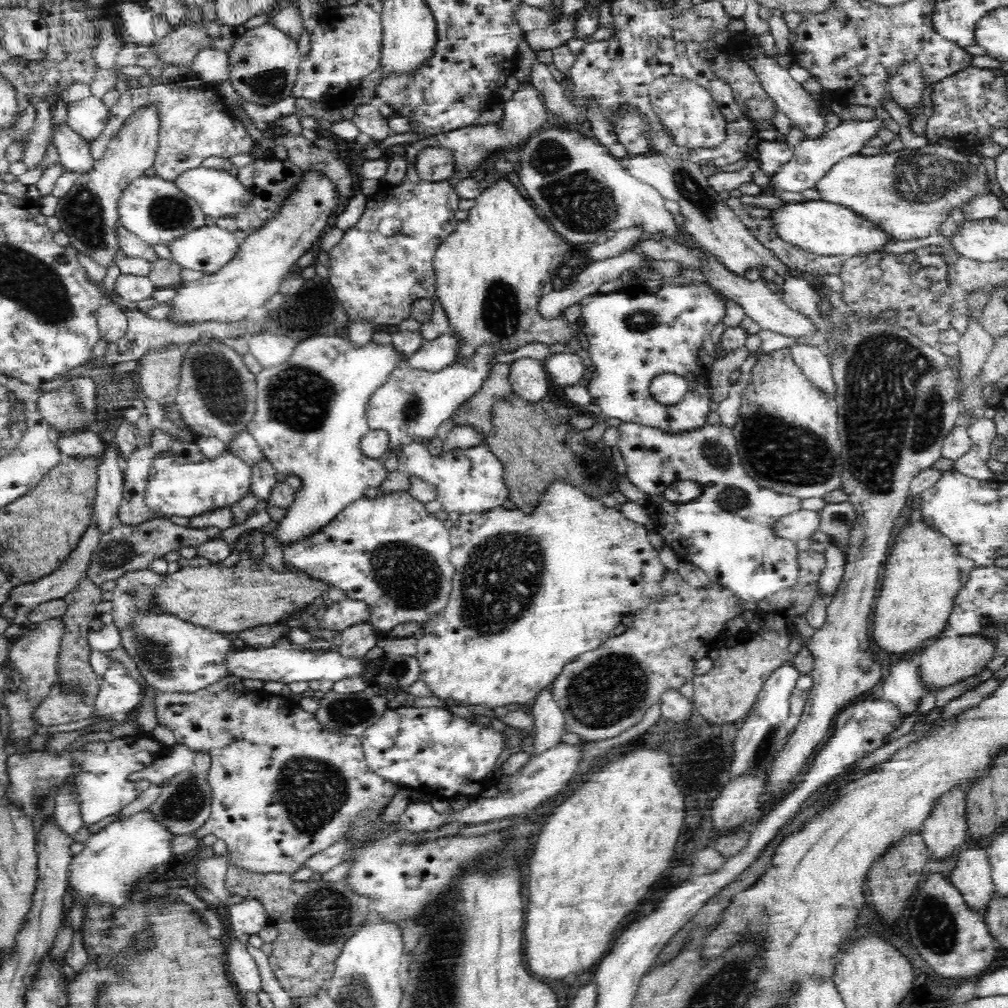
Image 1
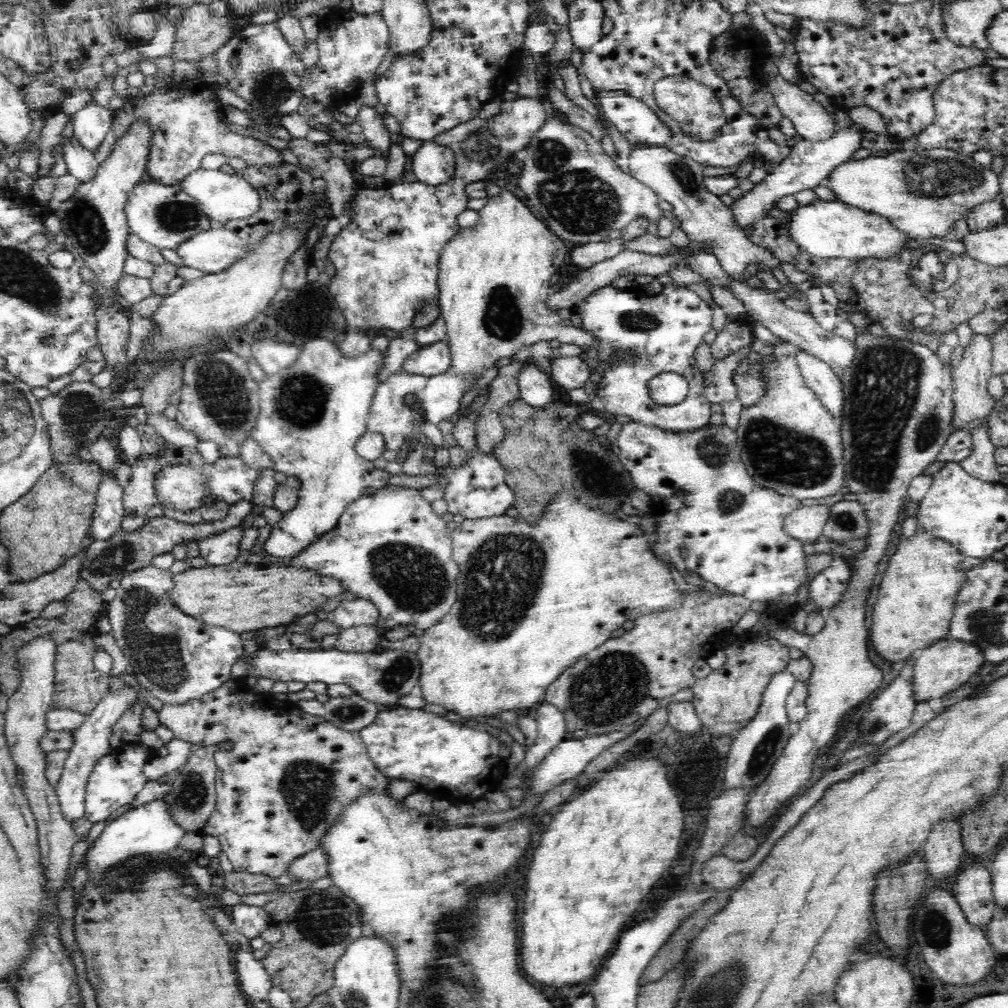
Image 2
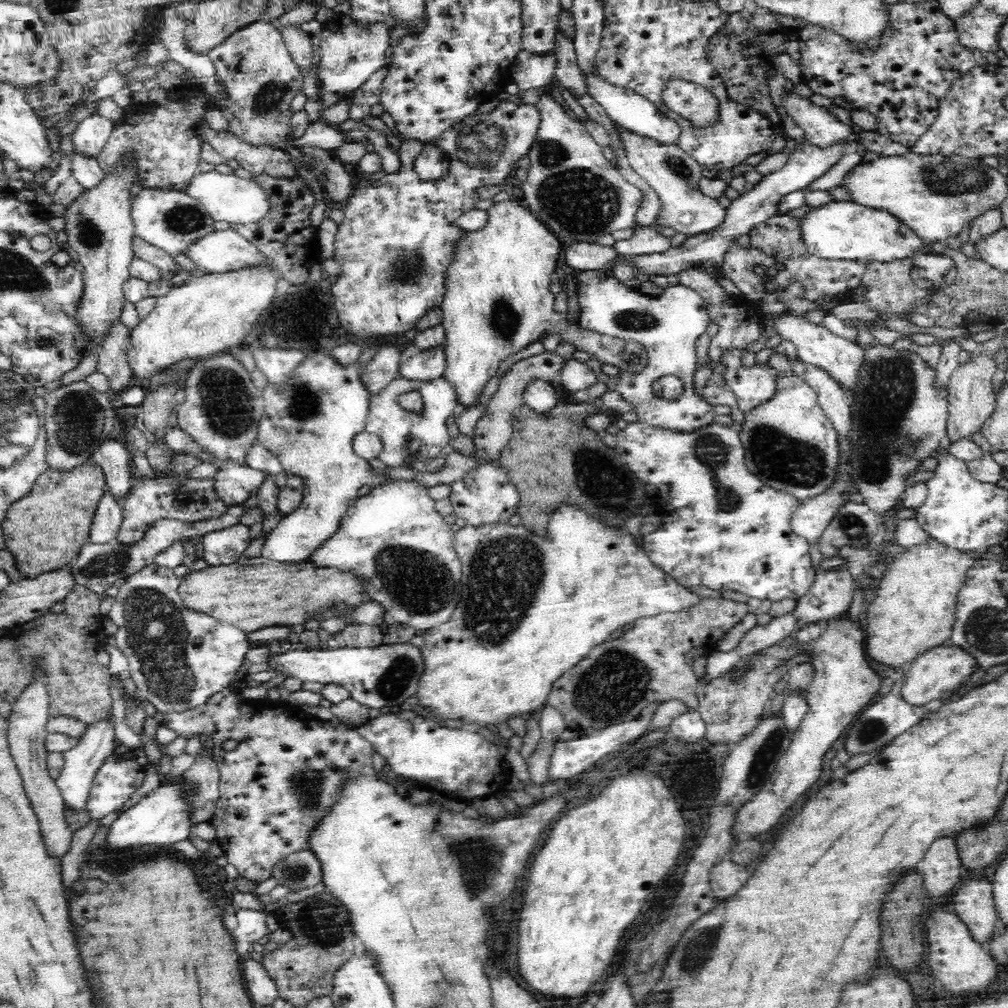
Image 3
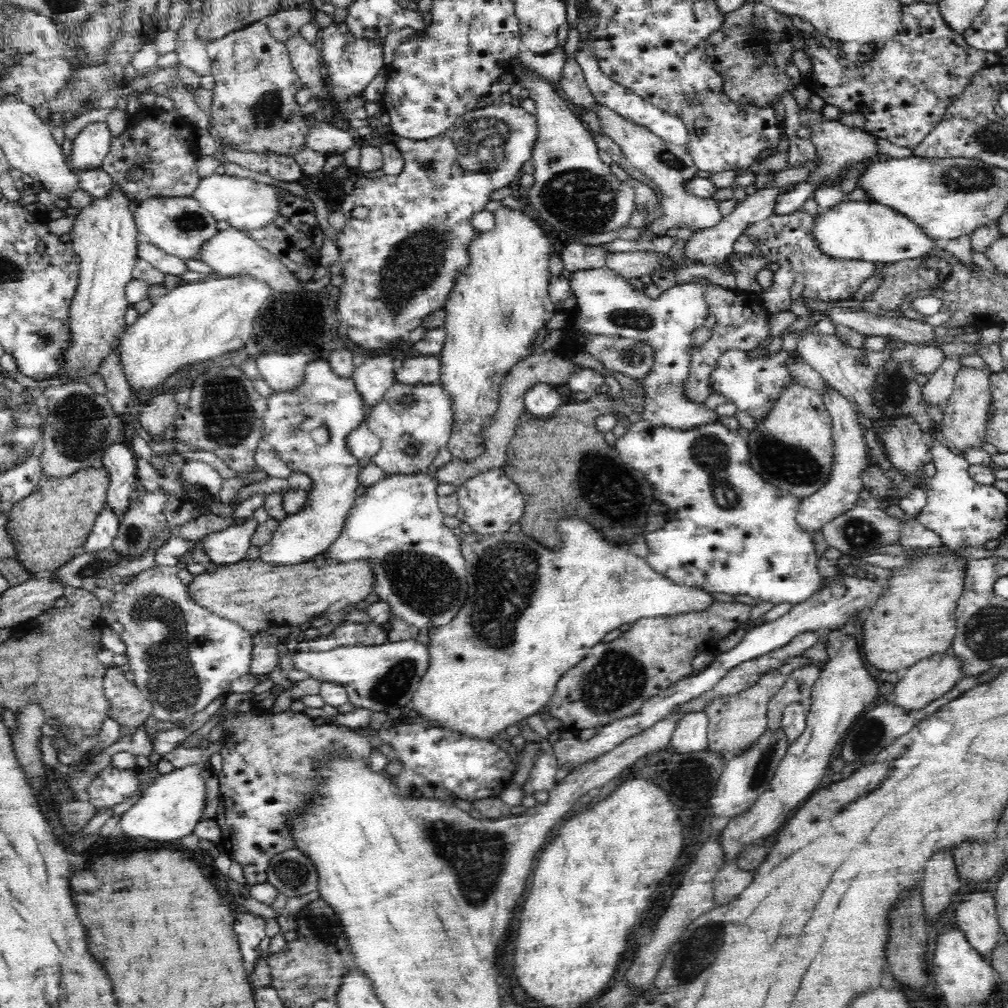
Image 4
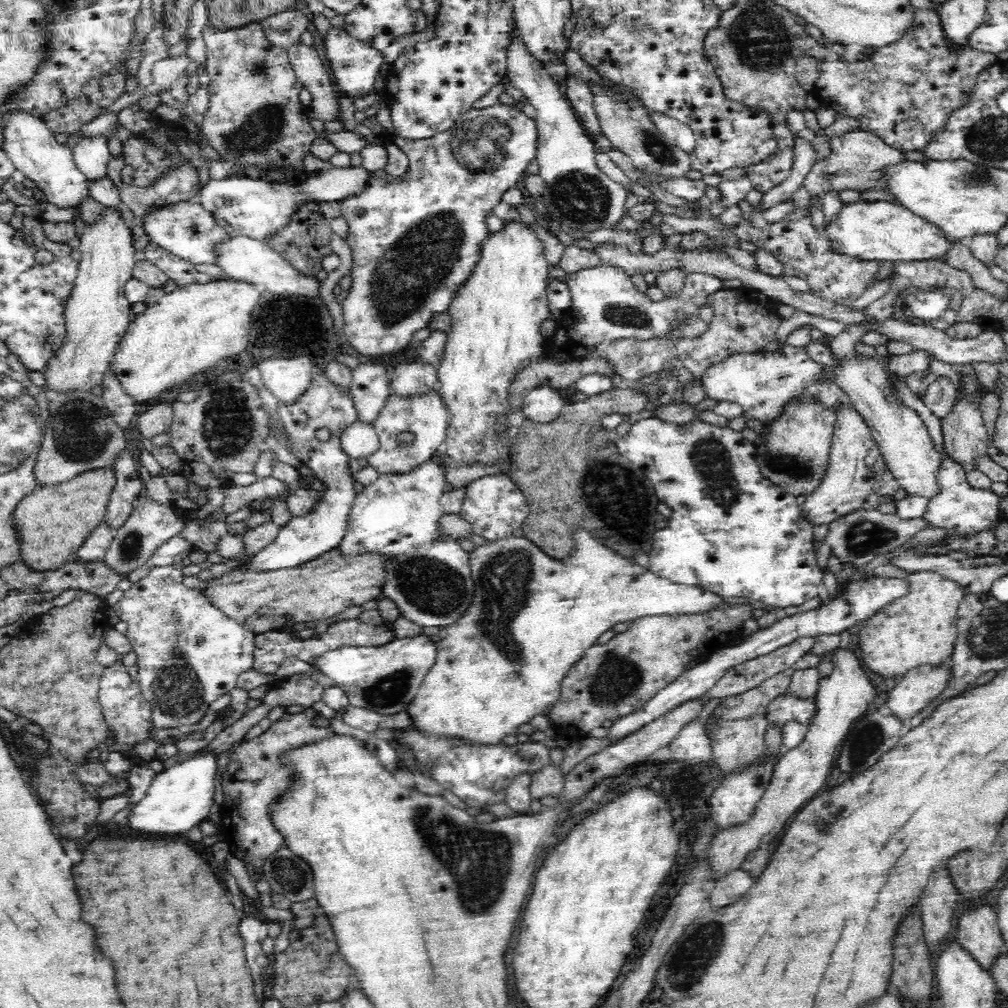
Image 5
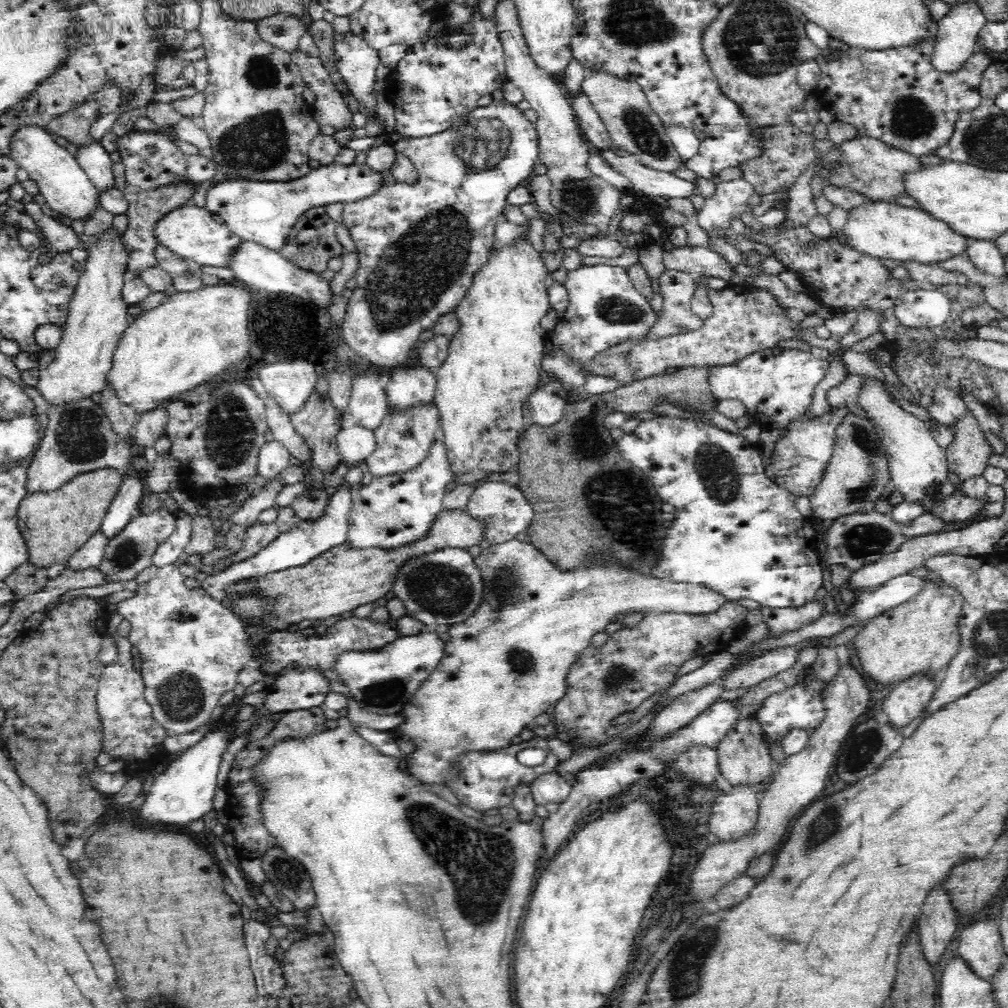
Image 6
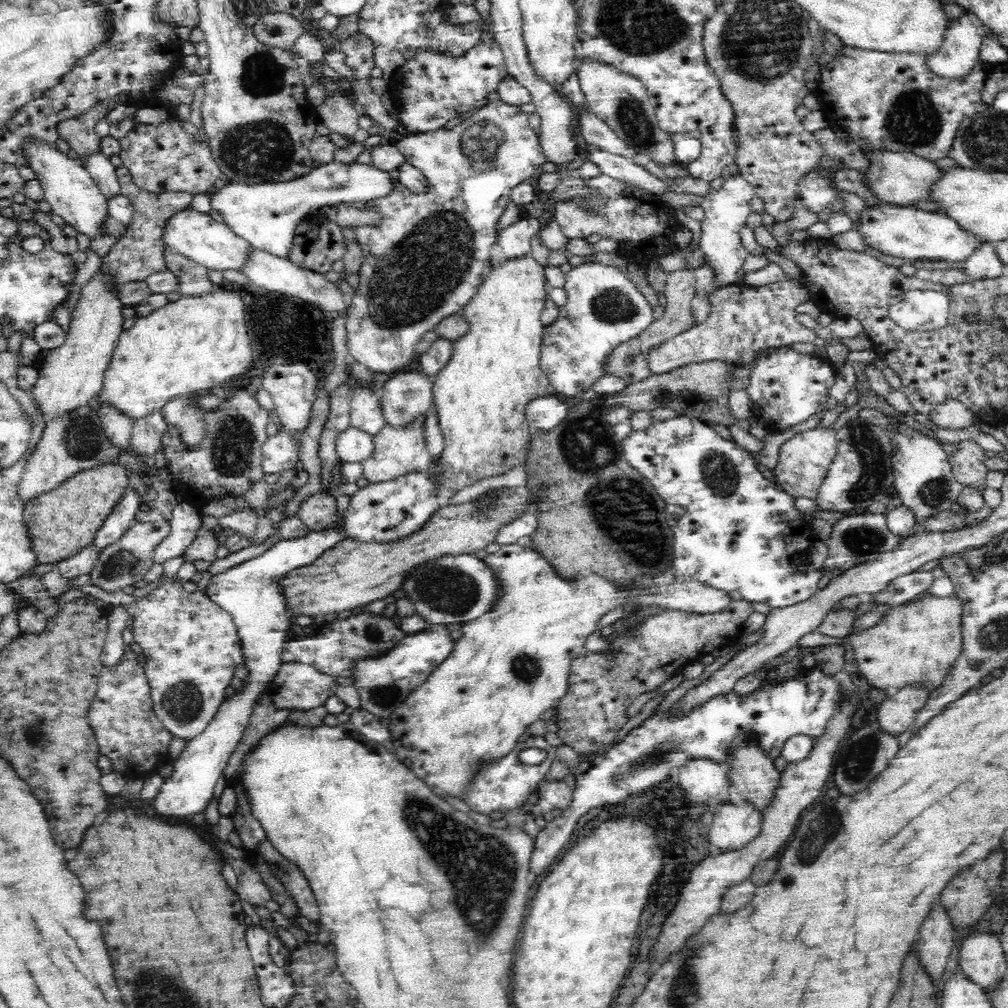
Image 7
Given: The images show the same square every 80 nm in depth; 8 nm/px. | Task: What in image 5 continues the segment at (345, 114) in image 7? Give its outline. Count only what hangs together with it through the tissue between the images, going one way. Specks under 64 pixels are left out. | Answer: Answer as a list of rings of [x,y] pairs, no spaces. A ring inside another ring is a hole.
[[[298,42],[287,49],[290,64],[295,70],[303,88],[307,88],[313,96],[309,113],[316,120],[332,122],[340,118],[340,101],[334,91],[334,83],[330,81],[330,73],[322,61],[318,44],[306,46]]]

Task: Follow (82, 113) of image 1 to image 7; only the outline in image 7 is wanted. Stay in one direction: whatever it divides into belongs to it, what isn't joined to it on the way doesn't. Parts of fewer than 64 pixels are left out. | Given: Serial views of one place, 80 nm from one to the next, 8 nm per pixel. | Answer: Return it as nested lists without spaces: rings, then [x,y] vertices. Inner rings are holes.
[[[102,152],[86,154],[82,158],[82,166],[89,172],[90,177],[100,189],[100,193],[108,200],[121,194],[121,185],[116,168]]]

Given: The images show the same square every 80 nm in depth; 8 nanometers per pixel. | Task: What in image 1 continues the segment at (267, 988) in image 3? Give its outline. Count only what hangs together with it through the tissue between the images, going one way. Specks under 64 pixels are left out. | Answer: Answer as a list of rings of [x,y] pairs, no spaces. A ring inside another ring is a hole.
[[[230,932],[230,942],[228,942],[228,950],[226,950],[226,958],[228,958],[228,970],[230,976],[234,980],[234,984],[242,990],[242,992],[260,992],[262,990],[262,975],[256,964],[255,958],[248,952],[246,946],[242,945],[234,935]]]

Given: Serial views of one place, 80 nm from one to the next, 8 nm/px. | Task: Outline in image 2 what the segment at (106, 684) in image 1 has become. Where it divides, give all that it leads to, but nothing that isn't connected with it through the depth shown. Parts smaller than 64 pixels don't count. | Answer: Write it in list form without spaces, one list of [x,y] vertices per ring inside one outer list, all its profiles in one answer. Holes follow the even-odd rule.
[[[122,676],[122,681],[125,682],[124,688],[120,692],[109,692],[104,694],[93,712],[90,712],[85,718],[82,726],[78,727],[72,734],[74,745],[69,749],[63,772],[61,774],[58,787],[56,788],[59,800],[59,812],[62,812],[63,820],[71,824],[72,821],[78,821],[85,814],[84,797],[86,790],[87,775],[90,774],[93,762],[107,752],[107,747],[113,744],[116,736],[112,732],[112,726],[116,721],[130,708],[130,704],[138,702],[136,692],[133,688],[133,682]]]

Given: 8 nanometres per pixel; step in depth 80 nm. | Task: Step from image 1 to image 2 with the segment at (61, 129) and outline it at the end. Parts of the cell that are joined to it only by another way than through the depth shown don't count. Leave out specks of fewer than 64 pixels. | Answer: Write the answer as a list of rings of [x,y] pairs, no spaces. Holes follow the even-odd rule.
[[[74,137],[61,146],[68,175],[74,176],[80,183],[86,183],[96,174],[96,168],[100,164],[93,152],[82,146]]]

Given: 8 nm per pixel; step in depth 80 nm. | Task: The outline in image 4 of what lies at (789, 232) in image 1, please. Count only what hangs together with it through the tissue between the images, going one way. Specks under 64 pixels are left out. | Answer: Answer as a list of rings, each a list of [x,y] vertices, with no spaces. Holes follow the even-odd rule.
[[[847,200],[831,208],[830,211],[820,211],[820,214],[814,220],[811,220],[811,227],[812,239],[814,239],[816,247],[823,256],[849,261],[859,260],[875,264],[900,262],[901,260],[920,257],[927,258],[932,250],[939,248],[936,241],[928,238],[923,230],[919,229],[918,225],[908,221],[902,214],[896,213],[888,206],[874,205],[870,202],[851,202]]]

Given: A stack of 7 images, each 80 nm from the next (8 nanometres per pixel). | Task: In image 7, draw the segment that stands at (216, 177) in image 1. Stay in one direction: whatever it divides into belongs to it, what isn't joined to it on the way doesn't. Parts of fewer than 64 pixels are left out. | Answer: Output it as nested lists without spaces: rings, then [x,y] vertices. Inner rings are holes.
[[[339,161],[321,164],[306,176],[289,182],[264,182],[248,184],[228,182],[218,192],[210,193],[212,210],[224,217],[225,224],[252,248],[265,251],[278,258],[288,259],[296,225],[310,212],[334,207],[338,204],[364,204],[390,195],[400,187],[393,172],[384,172],[370,164]]]

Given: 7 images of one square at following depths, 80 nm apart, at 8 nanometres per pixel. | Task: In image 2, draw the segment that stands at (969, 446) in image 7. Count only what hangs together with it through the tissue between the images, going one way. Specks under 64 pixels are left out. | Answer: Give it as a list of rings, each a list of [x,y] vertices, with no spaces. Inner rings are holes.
[[[974,334],[964,348],[962,359],[953,368],[953,430],[970,430],[973,425],[984,422],[996,404],[988,393],[988,378],[992,376],[992,349],[992,340],[984,334]]]

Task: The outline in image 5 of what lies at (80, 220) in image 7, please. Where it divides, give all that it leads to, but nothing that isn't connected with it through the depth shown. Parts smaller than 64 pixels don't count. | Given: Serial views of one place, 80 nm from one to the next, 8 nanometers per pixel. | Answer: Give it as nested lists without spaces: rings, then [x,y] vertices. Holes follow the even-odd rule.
[[[19,108],[8,110],[2,118],[3,149],[14,167],[36,183],[46,195],[45,201],[63,209],[78,209],[89,198],[89,181],[74,164],[72,149],[64,143],[58,143],[55,133],[43,121]]]

